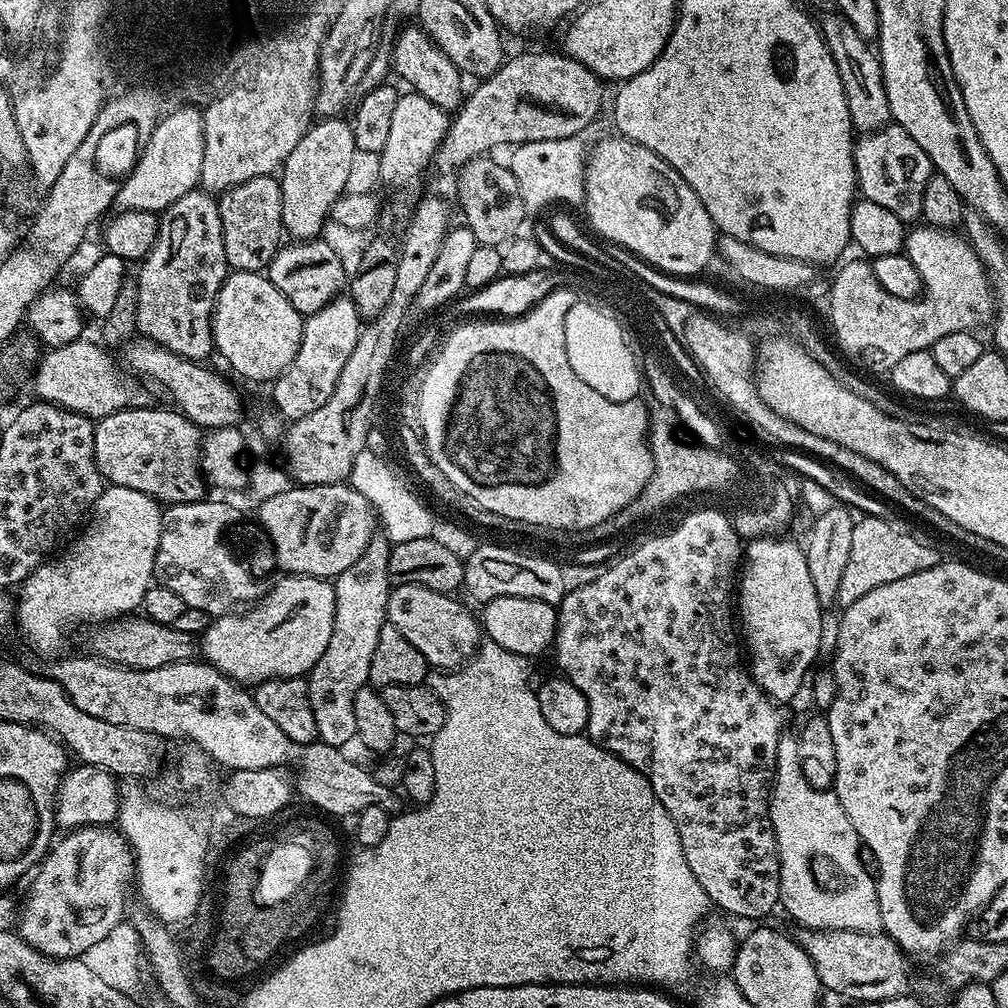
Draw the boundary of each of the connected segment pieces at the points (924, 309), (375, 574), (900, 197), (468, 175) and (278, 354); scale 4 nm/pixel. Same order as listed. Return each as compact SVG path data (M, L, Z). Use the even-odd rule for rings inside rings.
M916 226L907 233L906 255L914 266L918 266L918 274L924 283L917 299L902 299L898 302L886 300L870 300L870 306L852 306L852 310L838 310L836 324L840 335L836 338L839 346L852 354L867 352L864 360L868 367L876 370L891 371L906 355L931 349L935 340L946 334L954 334L954 330L970 332L980 330L983 324L991 325L996 311L996 297L992 282L988 278L988 270L984 263L976 257L967 236L950 228L933 228Z
M383 534L373 535L366 546L362 558L350 566L350 570L342 570L340 576L335 577L334 590L334 630L330 634L330 642L326 646L322 658L313 666L306 679L308 681L308 701L310 710L314 710L316 735L322 743L343 749L346 744L356 740L354 726L354 694L368 684L370 662L374 658L374 646L378 646L378 634L388 618L388 594L390 583L387 572L387 558L390 549L389 537Z
M893 122L876 132L863 133L855 141L852 157L856 167L856 186L863 199L886 206L886 210L898 214L898 218L905 222L921 219L922 194L926 194L926 182L930 182L934 169L926 150L922 150L902 126Z
M487 155L479 156L476 160L471 160L463 164L455 173L456 196L460 199L460 208L464 211L463 223L472 231L477 245L485 244L491 248L508 244L521 230L526 217L526 209L522 202L522 193L518 191L518 182L514 179L511 167L507 163L495 164L488 160Z
M229 271L218 290L212 311L212 343L215 351L248 380L275 382L298 354L305 317L268 280L264 272Z

